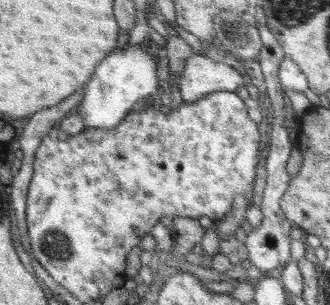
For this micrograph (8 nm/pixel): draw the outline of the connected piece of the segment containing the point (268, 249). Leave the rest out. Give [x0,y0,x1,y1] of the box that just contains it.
[244,129,295,275]

